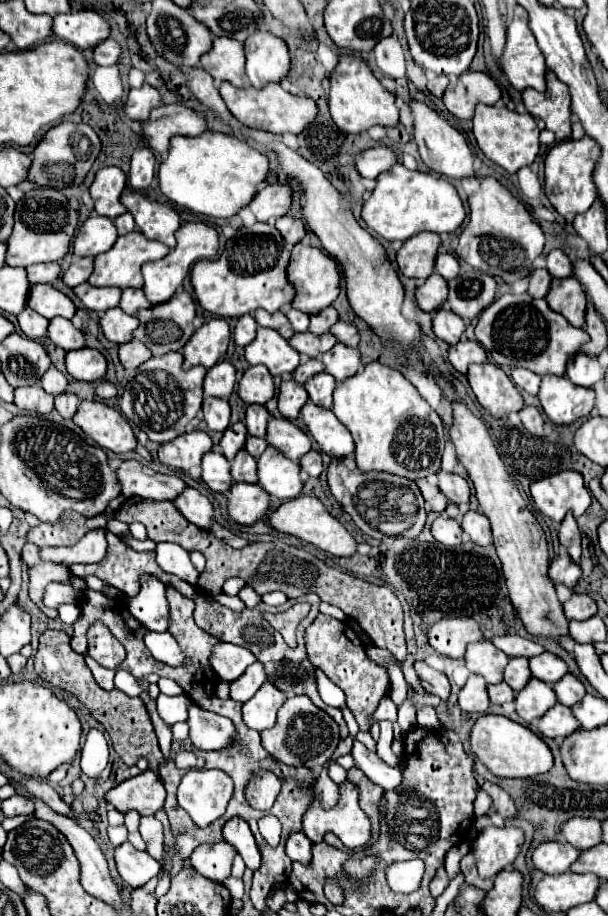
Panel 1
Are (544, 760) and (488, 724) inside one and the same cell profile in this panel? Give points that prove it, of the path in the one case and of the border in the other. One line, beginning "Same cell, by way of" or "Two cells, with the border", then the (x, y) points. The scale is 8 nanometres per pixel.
Same cell, by way of (516, 744)

